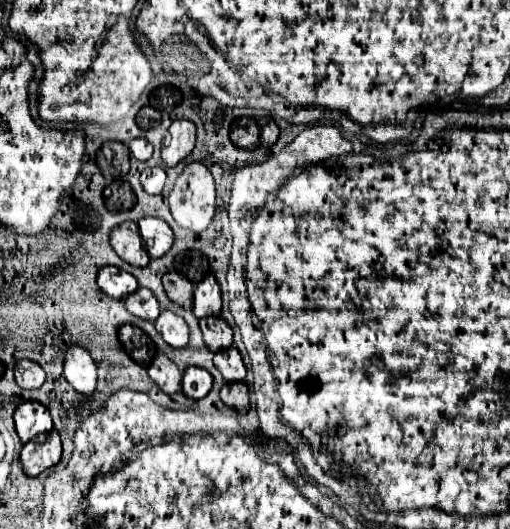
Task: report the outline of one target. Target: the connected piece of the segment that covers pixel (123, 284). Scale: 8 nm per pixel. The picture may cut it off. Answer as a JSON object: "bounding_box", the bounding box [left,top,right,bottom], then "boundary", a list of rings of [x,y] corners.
{"bounding_box":[98,266,138,300],"boundary":[[[106,266],[98,272],[98,286],[104,294],[116,300],[124,300],[126,296],[134,294],[134,290],[138,290],[136,278],[130,272],[124,272],[116,266]]]}

